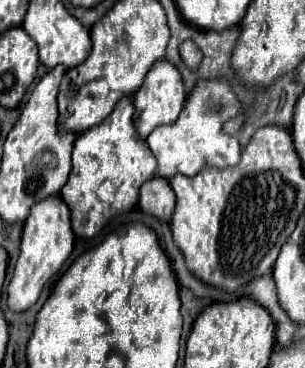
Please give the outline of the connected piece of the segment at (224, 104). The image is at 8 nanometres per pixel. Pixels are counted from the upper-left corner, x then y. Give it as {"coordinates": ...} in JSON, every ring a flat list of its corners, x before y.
{"coordinates":[[227,78,199,80,197,88,193,88,187,94,179,120,167,126,157,126,147,136,147,144,157,158,157,174,163,178,173,178,175,174,193,176,207,166,223,170,239,164,241,146,237,138,223,134,223,124,235,118,239,110,241,110,241,100,233,92]]}

